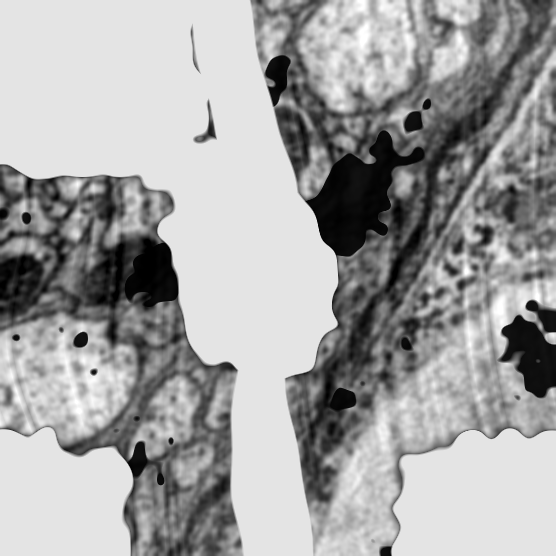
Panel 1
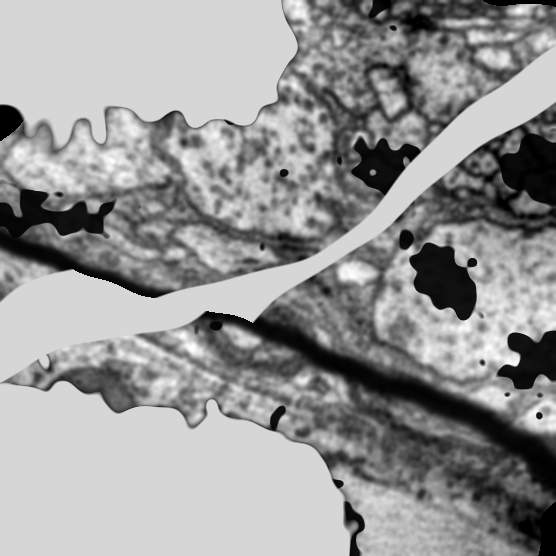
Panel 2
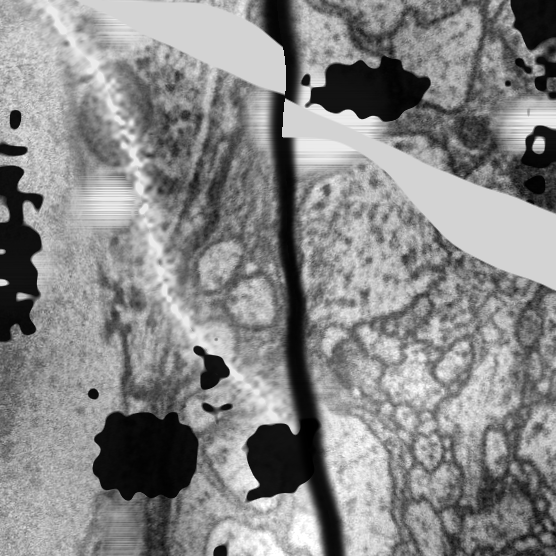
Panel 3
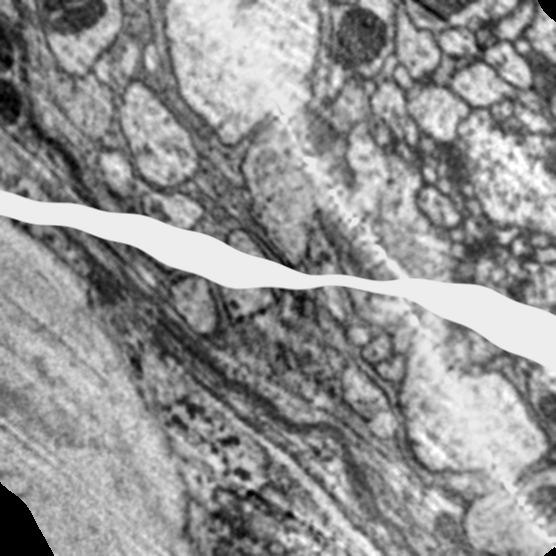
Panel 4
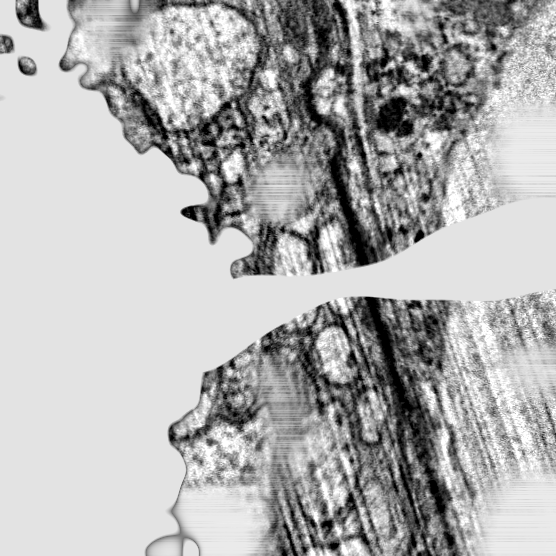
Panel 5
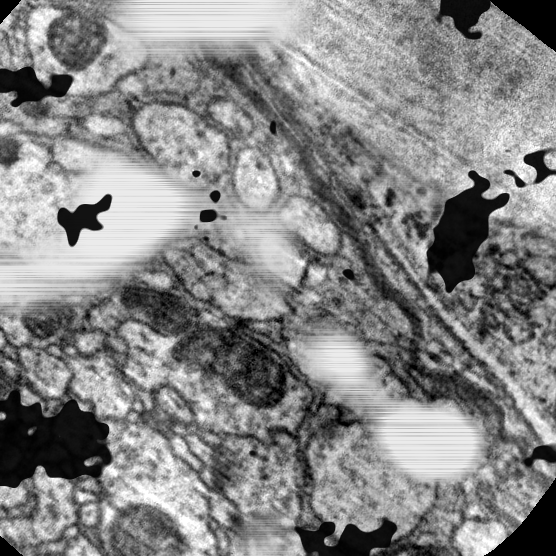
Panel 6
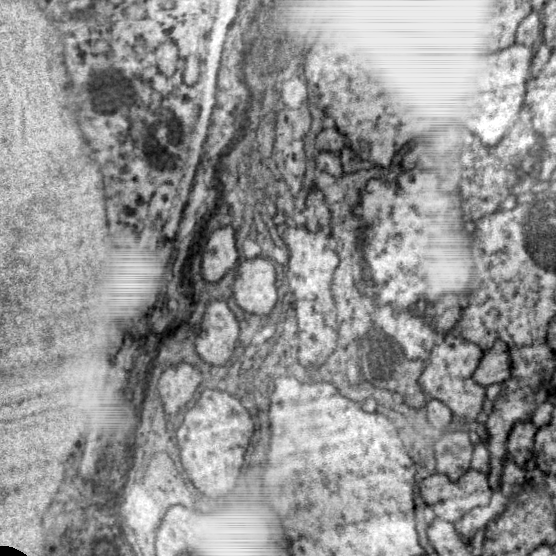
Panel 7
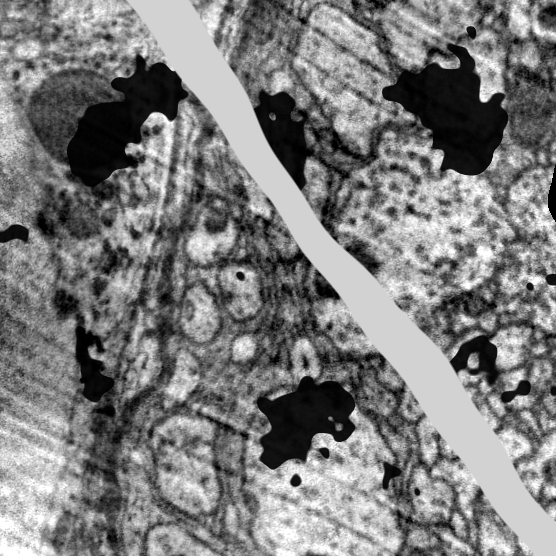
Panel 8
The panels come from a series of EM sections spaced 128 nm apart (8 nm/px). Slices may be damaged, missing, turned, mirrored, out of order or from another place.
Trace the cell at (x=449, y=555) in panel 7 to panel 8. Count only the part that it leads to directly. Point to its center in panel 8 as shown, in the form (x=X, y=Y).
(x=432, y=501)

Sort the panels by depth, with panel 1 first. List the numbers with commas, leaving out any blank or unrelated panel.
1, 4, 6, 5, 7, 3, 2, 8

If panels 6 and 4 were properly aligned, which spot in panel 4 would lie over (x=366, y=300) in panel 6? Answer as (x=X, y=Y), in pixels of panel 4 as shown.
(x=273, y=380)

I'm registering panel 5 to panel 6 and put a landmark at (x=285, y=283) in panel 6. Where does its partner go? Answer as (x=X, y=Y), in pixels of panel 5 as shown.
(x=273, y=240)

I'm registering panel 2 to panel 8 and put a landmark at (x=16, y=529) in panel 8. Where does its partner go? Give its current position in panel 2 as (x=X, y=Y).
(x=458, y=555)

